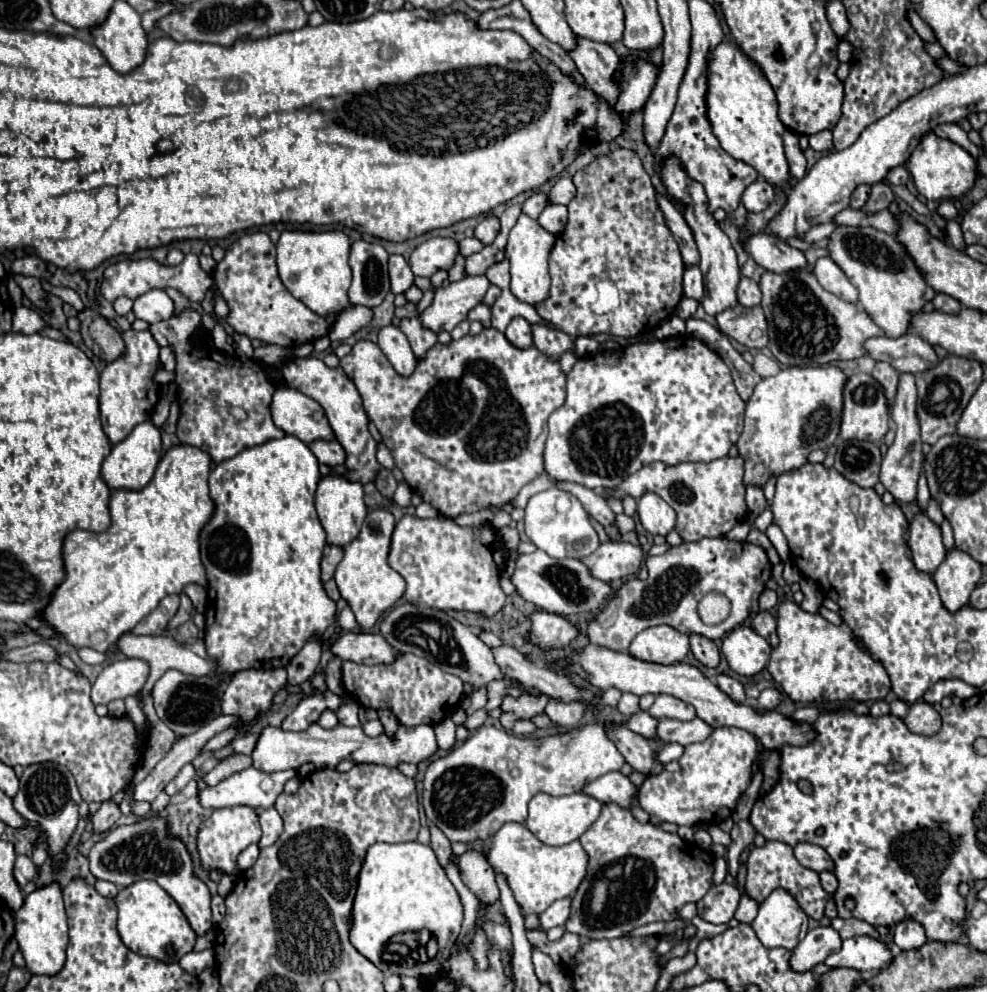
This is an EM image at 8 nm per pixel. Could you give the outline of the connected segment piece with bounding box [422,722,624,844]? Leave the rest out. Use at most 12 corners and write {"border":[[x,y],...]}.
{"border":[[598,722],[516,738],[482,726],[428,766],[448,840],[524,824],[536,794],[620,770]]}

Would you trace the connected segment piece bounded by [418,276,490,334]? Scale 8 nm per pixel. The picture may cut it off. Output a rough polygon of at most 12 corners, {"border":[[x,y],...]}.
{"border":[[466,276],[436,290],[420,322],[452,332],[482,302],[490,282]]}

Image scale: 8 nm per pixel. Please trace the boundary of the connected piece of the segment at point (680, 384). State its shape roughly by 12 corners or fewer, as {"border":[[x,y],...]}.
{"border":[[688,334],[578,358],[544,470],[614,488],[712,462],[744,422]]}

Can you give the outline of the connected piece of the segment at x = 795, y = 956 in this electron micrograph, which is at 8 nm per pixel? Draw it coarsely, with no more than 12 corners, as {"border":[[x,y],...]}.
{"border":[[832,926],[808,930],[792,950],[790,968],[822,964],[842,938]]}

